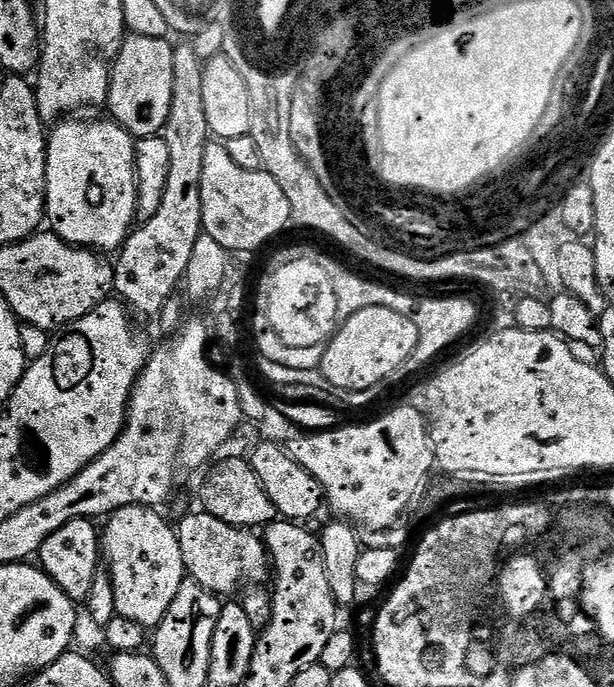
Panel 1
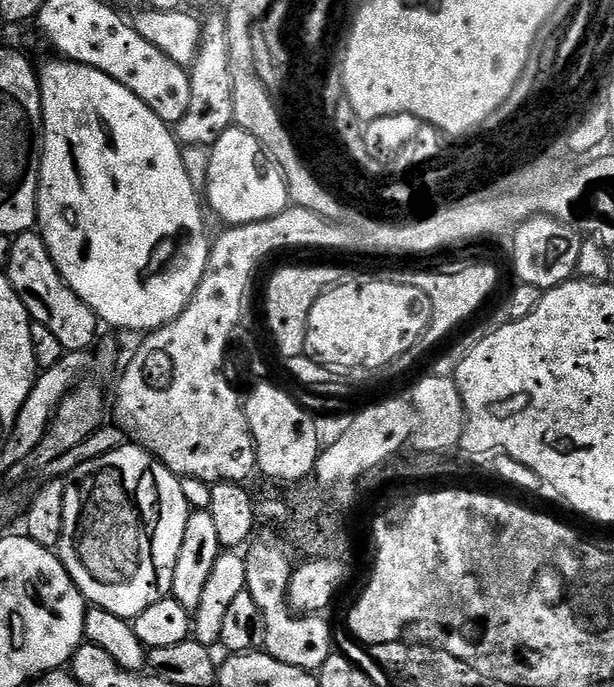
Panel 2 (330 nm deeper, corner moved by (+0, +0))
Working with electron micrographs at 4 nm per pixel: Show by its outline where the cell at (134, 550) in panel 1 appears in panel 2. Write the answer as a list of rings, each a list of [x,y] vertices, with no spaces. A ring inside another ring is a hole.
[[[131,442],[121,444],[110,454],[102,454],[102,458],[94,458],[82,466],[78,466],[75,472],[71,473],[70,479],[64,485],[66,510],[62,510],[62,538],[58,555],[60,561],[64,563],[64,568],[70,574],[70,578],[76,583],[76,589],[84,595],[84,599],[89,605],[106,610],[110,614],[118,614],[118,618],[131,622],[136,619],[138,614],[142,614],[142,610],[154,606],[154,602],[162,602],[171,597],[174,586],[174,566],[178,566],[178,550],[182,550],[182,538],[186,538],[186,522],[190,511],[186,496],[182,494],[180,479],[181,477],[173,474],[157,456],[151,456],[139,444]]]

